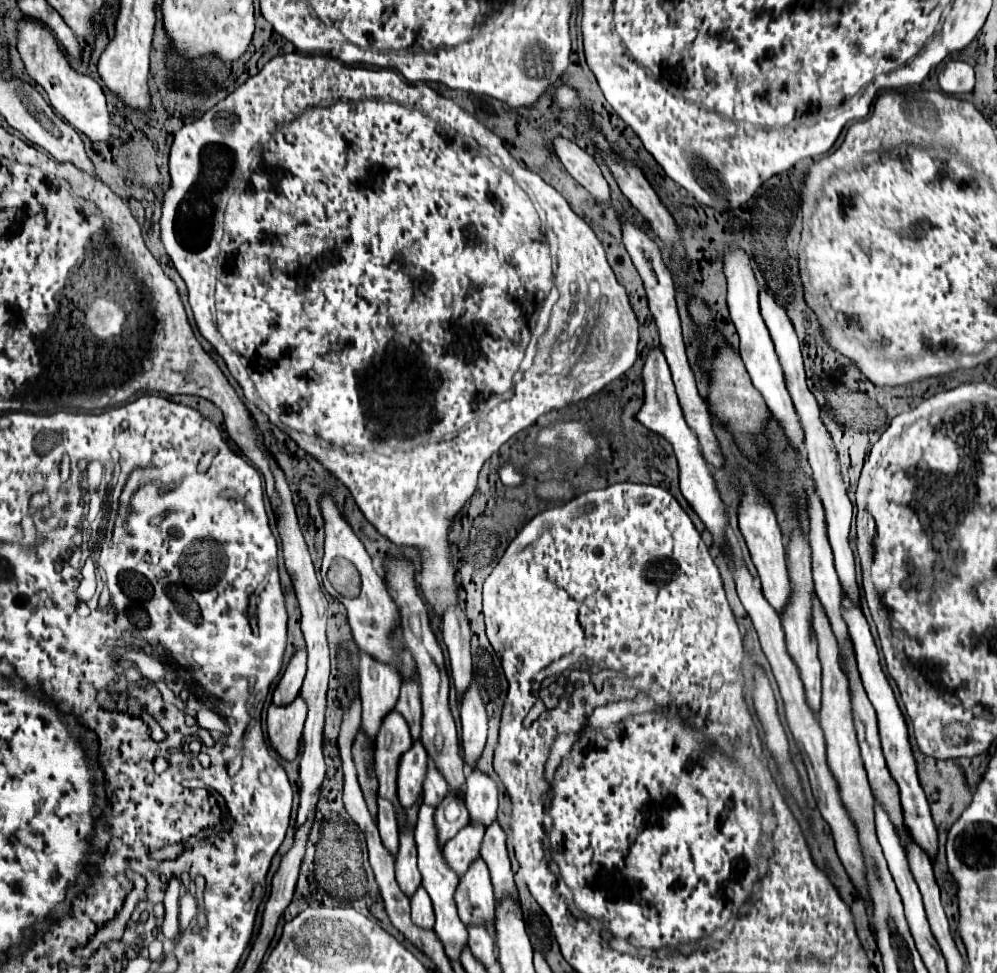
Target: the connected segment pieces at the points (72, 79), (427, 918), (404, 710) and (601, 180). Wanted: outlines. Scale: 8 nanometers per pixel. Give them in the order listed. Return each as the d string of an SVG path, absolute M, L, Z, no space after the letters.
M21 21L19 35L17 35L17 49L19 49L19 55L21 55L29 75L47 91L53 109L73 129L81 131L91 141L109 143L113 139L111 115L109 115L105 93L103 93L101 85L95 79L85 77L85 75L81 75L81 73L71 69L67 57L61 53L59 45L57 45L57 41L55 41L55 37L53 37L53 33L49 29L43 29L37 23Z
M419 887L411 895L411 917L413 917L413 923L417 923L423 929L431 929L433 923L435 923L431 899L429 899L429 895L423 887Z
M415 675L403 681L401 695L397 699L395 709L409 723L413 741L419 739L419 733L421 733L421 697L419 697L419 683L417 683L417 677Z
M557 137L553 141L553 145L555 145L557 157L565 165L565 169L571 173L571 177L579 185L583 185L597 203L611 205L611 189L609 189L599 165L595 163L595 159L585 149L581 149L579 145L575 145L569 139Z

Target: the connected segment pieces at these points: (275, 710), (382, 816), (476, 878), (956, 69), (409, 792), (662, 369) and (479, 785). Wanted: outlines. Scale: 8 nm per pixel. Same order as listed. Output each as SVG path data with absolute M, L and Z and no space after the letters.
M301 697L285 707L277 707L277 705L269 707L267 713L269 739L271 745L277 749L277 753L287 761L293 761L299 753L299 741L301 741L305 717L307 717L307 707L305 707L305 699Z
M377 799L379 815L377 825L383 839L383 845L395 855L397 853L397 839L399 839L399 827L397 827L397 807L389 799Z
M477 857L469 865L469 871L465 871L465 875L459 879L455 903L465 925L485 923L493 931L495 895L489 879L489 869L485 867L485 861L481 857Z
M949 61L939 75L939 85L949 95L961 95L973 91L975 73L965 61Z
M413 743L405 755L401 755L397 771L397 795L403 807L411 807L421 795L421 785L427 769L427 751L423 743Z
M651 347L643 365L643 387L645 387L645 399L643 399L643 407L637 413L637 421L641 425L645 425L649 431L665 437L677 457L679 463L679 481L681 481L681 493L687 499L687 503L693 507L693 511L701 517L701 521L705 523L705 527L713 533L713 539L717 543L725 541L725 529L727 529L727 515L725 515L725 507L719 499L717 487L715 487L715 479L711 477L709 465L703 459L701 451L699 451L699 441L697 435L689 429L689 425L685 423L673 381L671 381L671 371L669 365L665 363L663 353L657 347Z
M473 769L465 779L463 791L469 809L469 819L487 827L497 815L497 783L481 769Z

